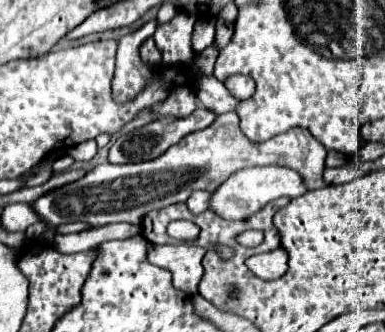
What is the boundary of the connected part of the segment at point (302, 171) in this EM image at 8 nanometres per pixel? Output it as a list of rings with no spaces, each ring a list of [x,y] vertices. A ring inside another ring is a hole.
[[[229,111],[217,115],[217,119],[201,131],[189,133],[177,145],[167,149],[161,157],[143,163],[113,165],[103,163],[89,171],[83,179],[69,183],[61,189],[55,189],[33,203],[33,209],[43,217],[51,227],[59,223],[83,221],[91,227],[107,223],[141,223],[151,209],[161,209],[173,203],[183,203],[193,191],[215,191],[223,181],[229,179],[239,169],[255,165],[283,165],[299,175],[303,175],[309,189],[323,187],[323,169],[325,169],[327,149],[307,135],[307,129],[293,129],[291,133],[281,133],[269,141],[253,143],[239,129],[237,113]]]

